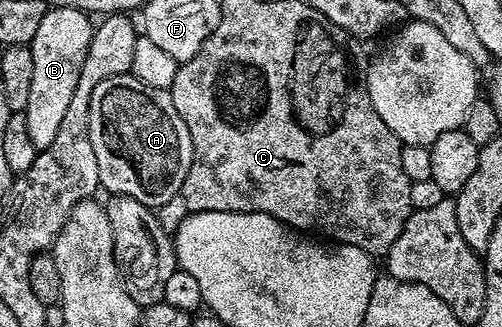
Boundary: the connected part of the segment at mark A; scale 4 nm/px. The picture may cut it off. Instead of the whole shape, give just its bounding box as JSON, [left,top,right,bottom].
[90,73,194,208]

